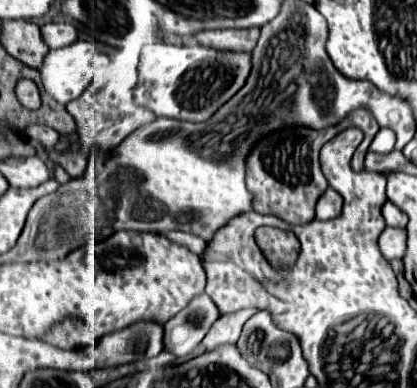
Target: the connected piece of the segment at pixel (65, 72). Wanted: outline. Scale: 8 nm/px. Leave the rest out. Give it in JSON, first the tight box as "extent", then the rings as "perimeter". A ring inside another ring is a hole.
{"extent":[39,40,107,104],"perimeter":[[[77,40],[71,46],[51,50],[45,64],[39,68],[45,90],[61,104],[69,104],[79,98],[91,82],[91,60],[95,54],[107,56],[93,42]]]}

